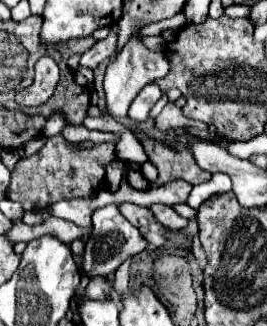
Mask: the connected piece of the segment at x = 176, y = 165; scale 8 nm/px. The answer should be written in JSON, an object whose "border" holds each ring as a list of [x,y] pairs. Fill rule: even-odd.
{"border":[[[135,133],[135,135],[143,141],[143,147],[145,147],[145,153],[149,155],[149,161],[159,169],[159,179],[155,183],[151,183],[151,187],[159,187],[159,185],[165,185],[175,179],[183,179],[191,185],[199,185],[199,183],[211,179],[211,173],[205,173],[193,161],[193,153],[169,149],[165,143],[149,139],[143,133]]]}

